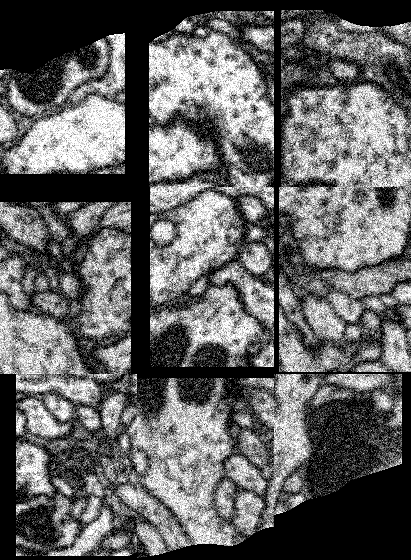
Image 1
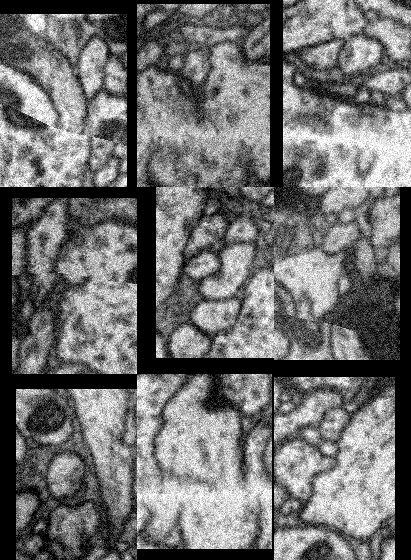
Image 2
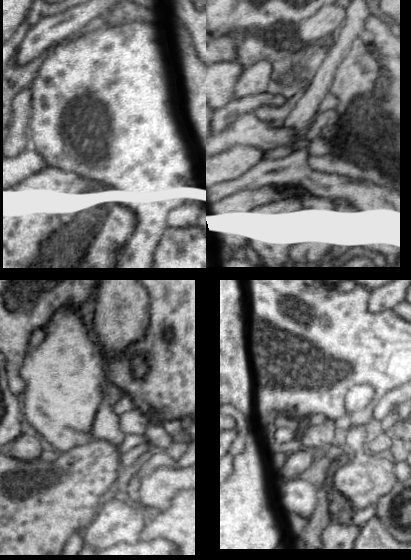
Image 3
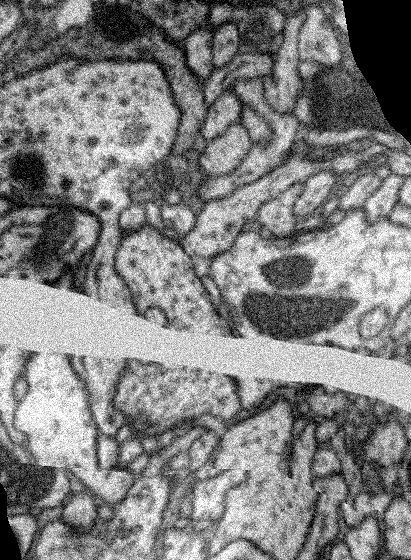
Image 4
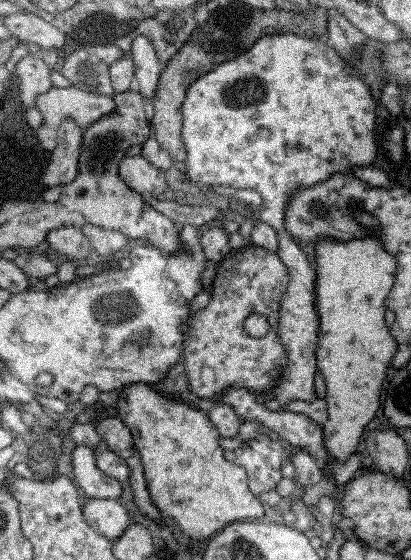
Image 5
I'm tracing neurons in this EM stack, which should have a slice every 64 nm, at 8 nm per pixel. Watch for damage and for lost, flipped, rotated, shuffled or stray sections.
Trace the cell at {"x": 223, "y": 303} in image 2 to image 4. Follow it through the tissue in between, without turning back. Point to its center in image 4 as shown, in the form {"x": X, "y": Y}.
{"x": 363, "y": 545}

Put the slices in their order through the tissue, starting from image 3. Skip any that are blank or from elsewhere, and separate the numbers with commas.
3, 4, 1, 5, 2

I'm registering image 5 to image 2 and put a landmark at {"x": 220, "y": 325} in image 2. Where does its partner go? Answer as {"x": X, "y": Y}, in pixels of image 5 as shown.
{"x": 99, "y": 524}

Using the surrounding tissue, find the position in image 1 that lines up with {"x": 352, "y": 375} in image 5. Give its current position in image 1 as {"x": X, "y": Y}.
{"x": 71, "y": 142}

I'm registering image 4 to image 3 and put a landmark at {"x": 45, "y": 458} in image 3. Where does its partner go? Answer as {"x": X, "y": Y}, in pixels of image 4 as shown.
{"x": 98, "y": 512}

